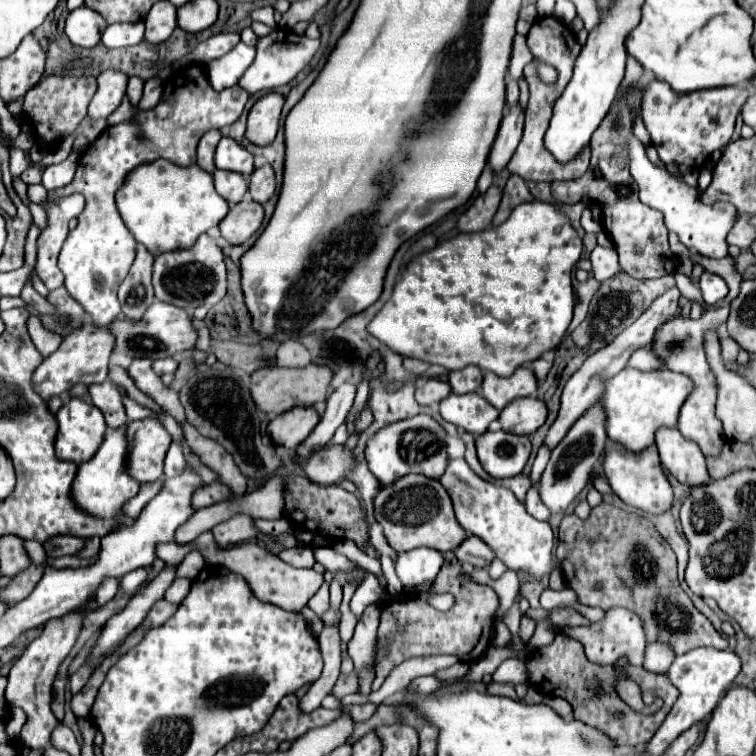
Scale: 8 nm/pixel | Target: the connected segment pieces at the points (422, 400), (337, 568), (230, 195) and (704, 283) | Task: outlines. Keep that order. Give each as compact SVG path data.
M431 378L425 382L423 388L415 390L415 400L423 406L435 406L437 402L441 402L445 396L449 396L451 386L441 380L441 378Z
M321 546L321 548L313 548L315 550L315 558L317 562L321 562L325 566L325 570L331 572L349 572L355 568L353 562L349 562L345 556L333 552L329 546Z
M215 170L215 188L217 192L231 204L237 204L245 198L247 194L247 184L243 180L243 176L239 172L231 172L231 170Z
M703 272L703 274L701 274L699 286L701 286L703 302L709 304L709 306L713 306L715 302L723 300L723 298L727 296L727 292L729 292L725 280L723 280L721 276L717 276L717 274L711 274L711 272Z

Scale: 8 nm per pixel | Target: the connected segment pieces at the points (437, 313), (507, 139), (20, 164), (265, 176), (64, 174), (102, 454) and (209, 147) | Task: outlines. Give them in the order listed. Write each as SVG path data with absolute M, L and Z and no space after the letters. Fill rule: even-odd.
M523 202L513 208L503 224L481 232L459 232L411 258L401 280L393 286L391 298L369 322L367 332L401 356L439 364L447 370L475 364L497 376L509 376L521 364L537 360L543 352L559 346L573 318L571 272L581 252L583 242L559 204Z
M517 102L513 106L507 106L507 114L503 116L497 138L493 142L493 148L489 154L493 172L505 170L507 162L511 160L511 156L521 140L521 134L523 134L523 108Z
M11 146L9 152L11 152L11 174L13 176L21 176L21 172L27 168L25 152L21 148L15 148L15 146Z
M271 164L267 166L261 166L253 172L253 178L251 178L251 186L249 186L249 192L251 192L251 198L259 204L267 202L277 190L277 180L275 180L275 170Z
M71 152L71 156L69 156L65 162L47 166L47 168L43 170L41 184L43 184L47 190L55 190L55 188L67 186L67 184L73 180L73 176L75 176L77 158L79 158L79 152Z
M127 424L113 428L105 434L103 444L95 452L95 456L83 464L79 464L77 476L73 480L71 496L85 512L93 516L117 516L119 508L125 500L139 492L139 482L129 476L127 470Z
M209 130L199 140L199 146L197 146L197 164L203 170L207 170L207 172L213 172L215 170L213 154L215 154L215 146L217 146L219 140L221 140L221 132L219 130Z

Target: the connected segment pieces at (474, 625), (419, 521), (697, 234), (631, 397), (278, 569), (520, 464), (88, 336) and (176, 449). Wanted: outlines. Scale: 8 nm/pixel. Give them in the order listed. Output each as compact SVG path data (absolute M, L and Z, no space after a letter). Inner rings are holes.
M449 552L445 554L445 562L441 566L439 576L435 578L429 592L411 594L405 600L389 602L381 608L379 622L379 652L377 652L377 676L373 682L373 690L377 690L389 672L399 666L403 660L413 656L431 656L431 654L453 654L461 662L473 664L477 662L489 644L491 634L491 618L499 606L497 594L493 588L477 584L473 578L465 576L461 570L461 562ZM449 592L455 596L455 604L451 610L441 612L429 604L431 594Z
M407 474L393 484L383 486L375 496L375 520L383 526L385 538L397 554L419 546L445 554L465 540L465 530L459 528L459 522L455 520L447 490L439 480L421 474Z
M629 136L629 142L623 148L627 160L629 160L629 170L635 182L639 184L639 198L645 206L661 210L665 214L665 226L669 232L675 232L687 248L693 248L695 252L709 256L709 258L725 258L727 256L727 242L725 236L733 226L733 216L735 216L735 206L733 204L713 204L707 206L697 200L695 188L687 186L685 182L669 176L665 168L657 168L649 162L645 156L643 144L635 138Z
M623 368L613 378L603 380L603 384L605 390L601 394L601 408L605 412L605 432L613 442L621 442L633 452L653 444L655 432L661 426L677 426L679 408L687 398L687 392L691 392L691 380L667 368L655 372Z
M205 532L205 534L197 536L189 544L159 544L159 558L167 566L177 568L191 550L199 550L203 554L205 562L211 564L211 566L217 566L219 564L219 566L225 566L227 570L231 570L235 574L241 574L245 578L245 582L249 584L251 592L255 594L255 598L259 596L261 602L275 604L275 606L279 606L283 610L289 610L289 612L299 612L303 606L307 606L309 598L323 584L323 574L317 574L313 568L295 568L295 566L279 560L275 554L267 552L259 544L247 542L247 544L233 546L233 548L219 548L215 544L215 538L213 538L211 532Z
M485 432L477 436L477 456L481 466L493 478L511 478L523 472L531 454L529 436L517 436L509 432Z
M83 324L79 330L65 336L61 346L39 364L31 378L33 388L45 402L49 402L53 396L65 396L79 382L85 386L101 384L107 380L111 352L113 352L111 332L107 332L107 328L97 328L95 324Z
M173 442L167 452L167 458L165 458L165 476L175 476L175 472L179 472L179 468L183 468L183 464L185 464L183 444Z

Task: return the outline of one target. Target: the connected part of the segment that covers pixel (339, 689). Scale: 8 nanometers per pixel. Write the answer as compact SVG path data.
M352 672L347 676L340 674L336 684L333 687L333 694L341 700L344 696L357 692L359 692L357 673Z

